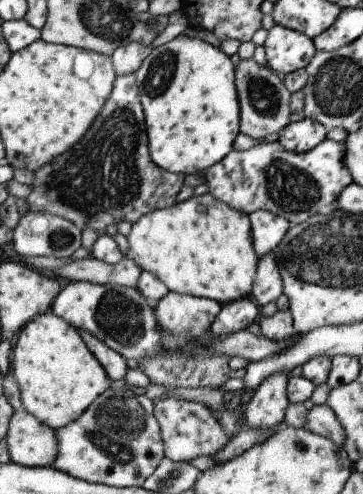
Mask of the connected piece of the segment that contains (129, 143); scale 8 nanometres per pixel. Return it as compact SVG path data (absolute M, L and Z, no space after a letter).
M134 74L116 76L111 93L97 113L96 119L90 124L83 138L77 141L68 151L56 156L50 163L33 173L30 193L24 198L29 211L46 212L66 218L80 231L92 229L102 233L110 223L128 221L133 224L147 213L174 205L176 194L183 186L182 174L167 172L154 165L147 148L147 137L143 111L139 102L138 89Z

